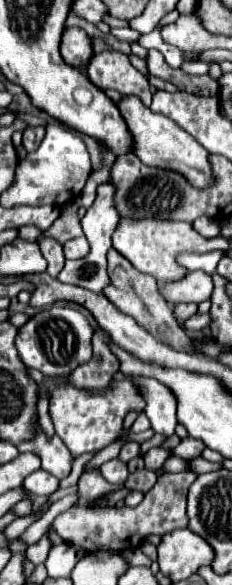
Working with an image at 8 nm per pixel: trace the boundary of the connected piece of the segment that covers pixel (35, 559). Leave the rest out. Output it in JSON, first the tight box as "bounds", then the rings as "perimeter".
{"bounds":[26,534,47,565],"perimeter":[[[46,534],[42,537],[42,539],[40,539],[40,541],[38,541],[38,543],[31,545],[26,550],[27,558],[34,565],[44,563],[46,558],[47,558],[46,555],[45,555],[45,537],[47,537]]]}

